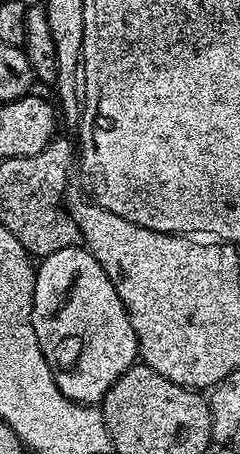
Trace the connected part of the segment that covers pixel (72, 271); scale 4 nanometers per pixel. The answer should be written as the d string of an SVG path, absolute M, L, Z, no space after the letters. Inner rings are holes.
M83 245L62 248L50 256L39 259L34 280L34 300L32 301L32 323L34 336L42 348L42 356L50 364L56 375L56 383L66 396L75 402L85 404L103 403L106 392L131 366L137 365L140 345L134 336L134 324L130 324L128 310L122 304L110 276L94 260L94 256Z

